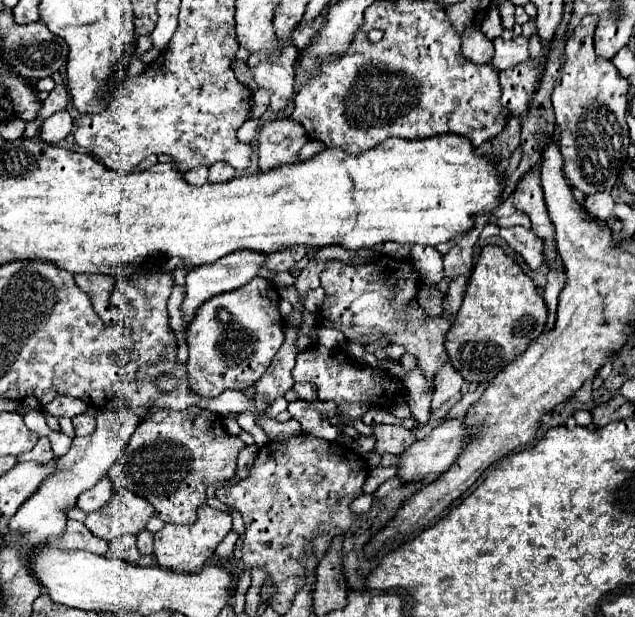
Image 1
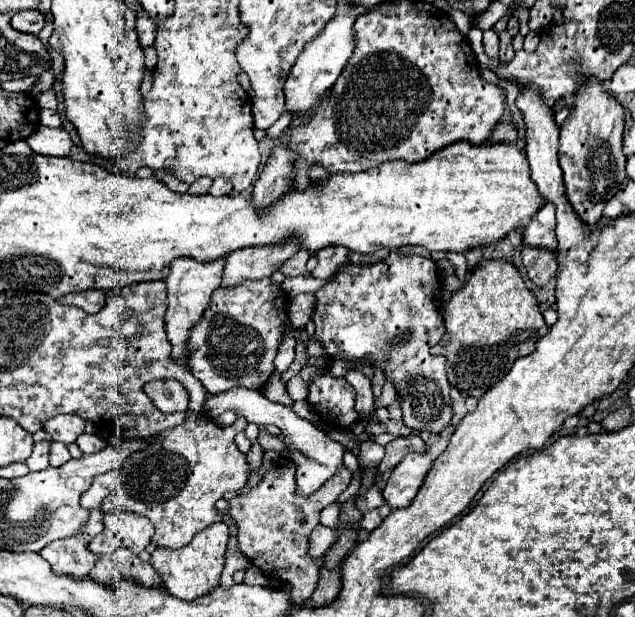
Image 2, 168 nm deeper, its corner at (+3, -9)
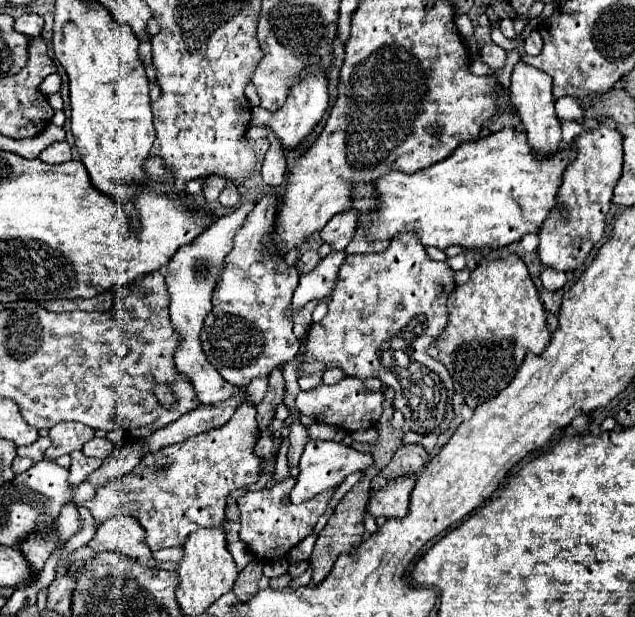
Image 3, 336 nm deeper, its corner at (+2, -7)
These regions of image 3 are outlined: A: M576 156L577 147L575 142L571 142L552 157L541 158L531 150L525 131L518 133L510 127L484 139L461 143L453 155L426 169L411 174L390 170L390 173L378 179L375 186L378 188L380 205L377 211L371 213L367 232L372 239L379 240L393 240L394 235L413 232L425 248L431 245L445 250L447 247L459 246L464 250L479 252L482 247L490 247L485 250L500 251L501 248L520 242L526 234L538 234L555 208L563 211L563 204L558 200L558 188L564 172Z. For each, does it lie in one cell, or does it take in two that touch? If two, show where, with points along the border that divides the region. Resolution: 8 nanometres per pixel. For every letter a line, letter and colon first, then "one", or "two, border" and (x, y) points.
A: one

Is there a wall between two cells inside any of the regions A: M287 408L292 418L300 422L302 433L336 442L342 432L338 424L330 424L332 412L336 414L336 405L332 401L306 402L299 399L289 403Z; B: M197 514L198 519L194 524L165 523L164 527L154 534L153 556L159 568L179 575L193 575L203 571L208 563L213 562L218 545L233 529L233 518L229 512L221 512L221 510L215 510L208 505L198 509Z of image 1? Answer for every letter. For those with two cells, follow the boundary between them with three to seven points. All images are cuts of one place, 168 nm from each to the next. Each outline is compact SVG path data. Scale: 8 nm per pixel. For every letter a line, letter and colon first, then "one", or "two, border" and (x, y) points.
A: one
B: one

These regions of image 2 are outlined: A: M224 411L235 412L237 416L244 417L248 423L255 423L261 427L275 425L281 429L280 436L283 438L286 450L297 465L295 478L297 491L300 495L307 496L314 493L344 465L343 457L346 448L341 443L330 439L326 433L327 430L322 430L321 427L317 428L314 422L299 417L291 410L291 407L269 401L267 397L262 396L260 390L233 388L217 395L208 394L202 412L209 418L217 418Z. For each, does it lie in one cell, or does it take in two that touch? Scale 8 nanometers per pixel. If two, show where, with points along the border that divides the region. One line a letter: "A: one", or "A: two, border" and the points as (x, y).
A: one

